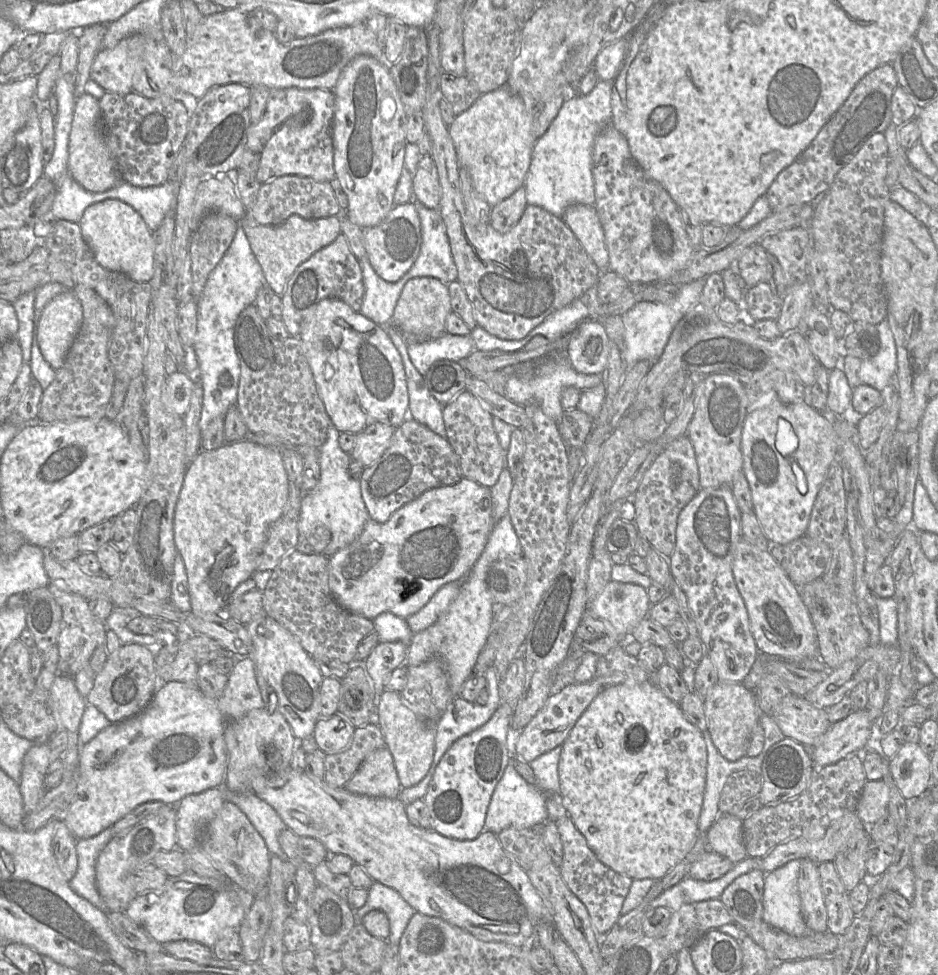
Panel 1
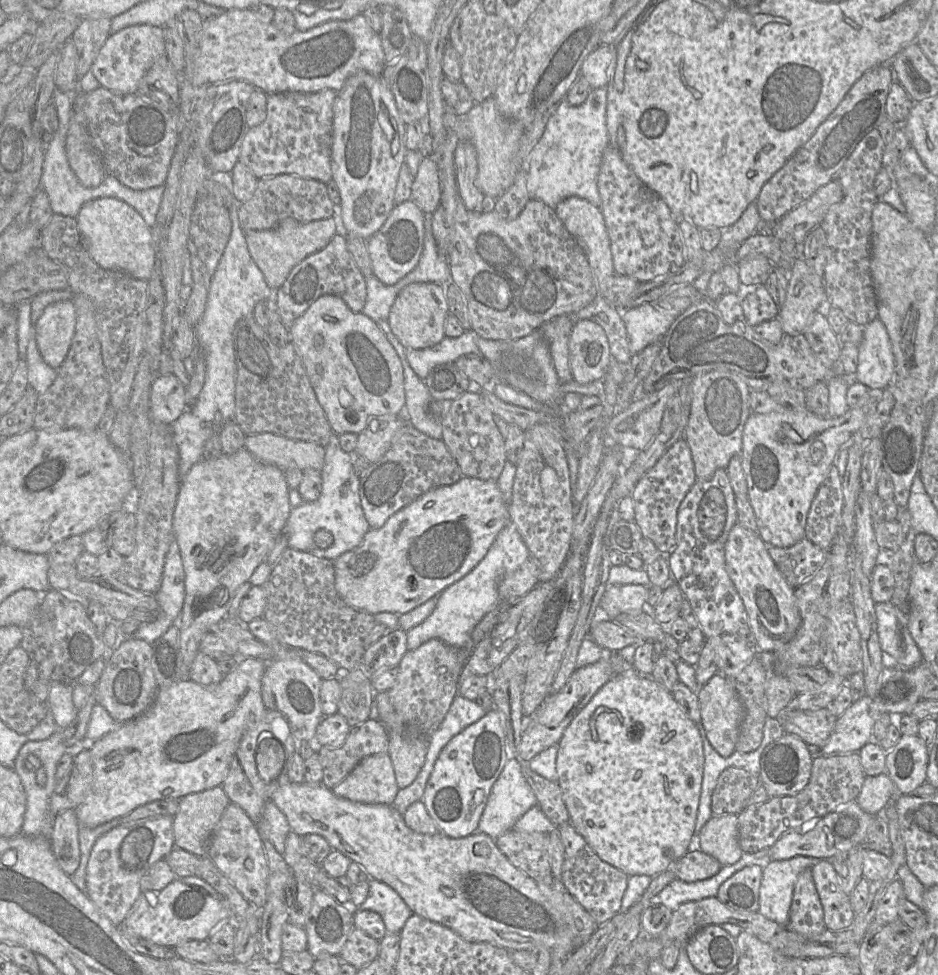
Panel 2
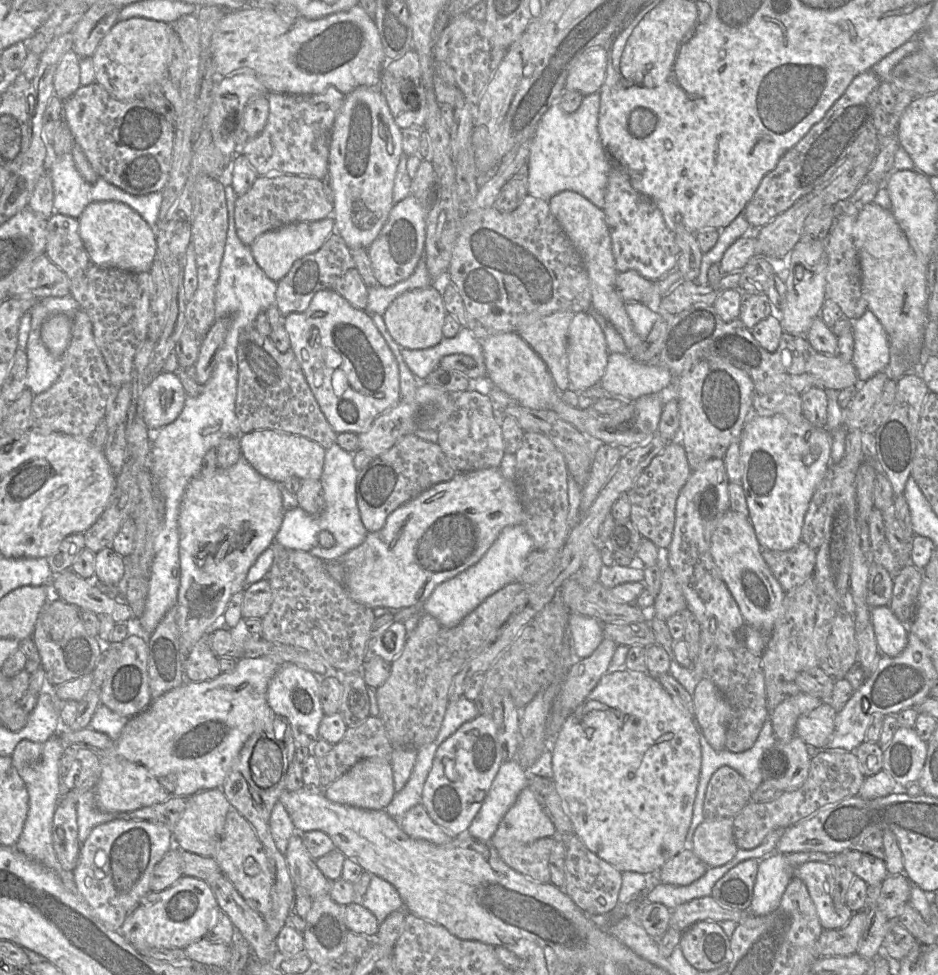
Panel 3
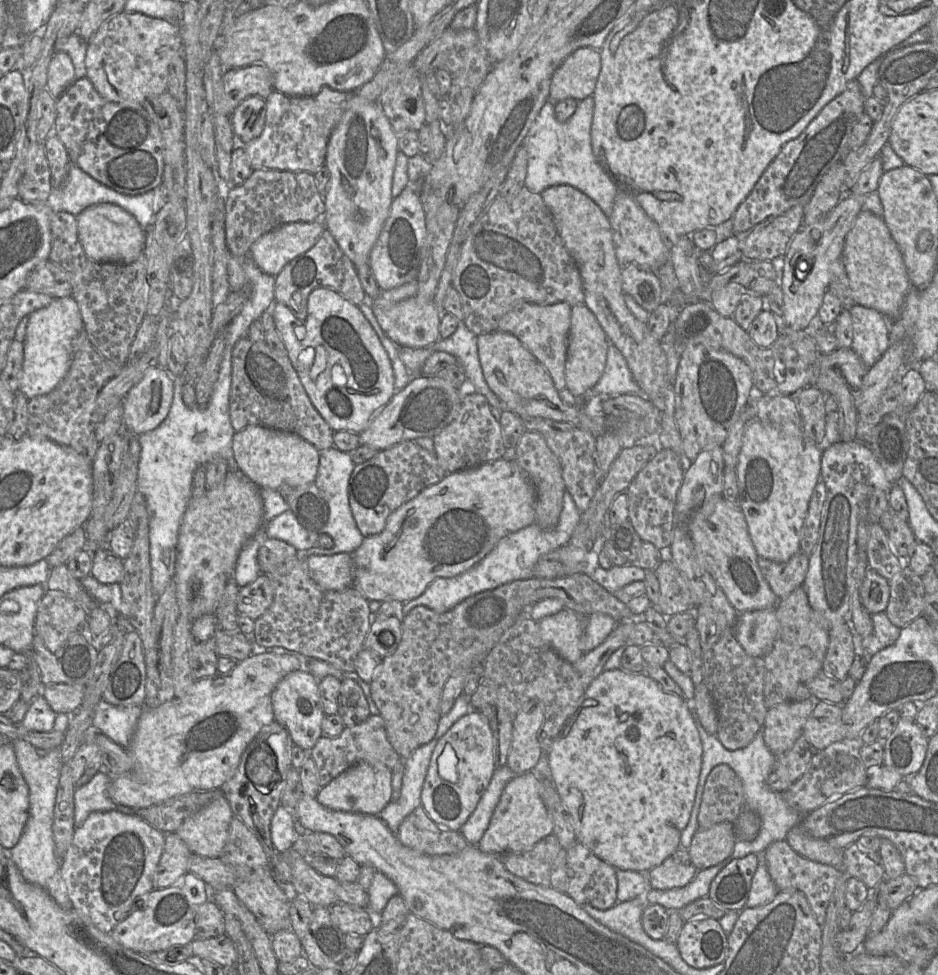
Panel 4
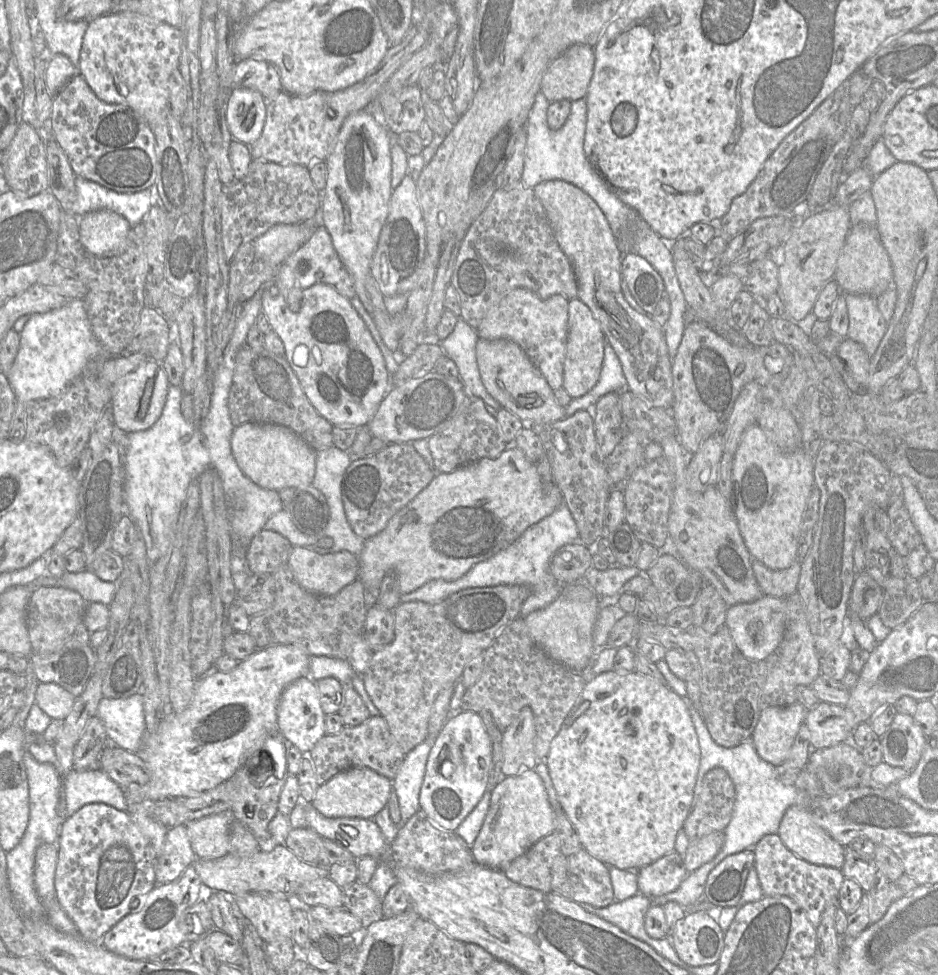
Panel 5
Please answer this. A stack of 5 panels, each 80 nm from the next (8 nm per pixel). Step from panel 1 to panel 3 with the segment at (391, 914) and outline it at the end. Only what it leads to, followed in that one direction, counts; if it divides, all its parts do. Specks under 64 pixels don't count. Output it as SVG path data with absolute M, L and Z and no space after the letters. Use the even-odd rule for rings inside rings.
M372 875L365 895L357 902L370 910L379 923L383 922L392 912L405 909L404 902L396 888L376 875Z

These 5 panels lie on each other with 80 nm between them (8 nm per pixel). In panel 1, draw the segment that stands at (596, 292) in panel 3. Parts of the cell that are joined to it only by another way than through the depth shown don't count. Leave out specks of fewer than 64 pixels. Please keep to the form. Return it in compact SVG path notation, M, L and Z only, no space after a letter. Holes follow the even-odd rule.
M570 205L565 209L562 220L574 233L599 271L603 273L609 270L609 254L604 231L595 206Z

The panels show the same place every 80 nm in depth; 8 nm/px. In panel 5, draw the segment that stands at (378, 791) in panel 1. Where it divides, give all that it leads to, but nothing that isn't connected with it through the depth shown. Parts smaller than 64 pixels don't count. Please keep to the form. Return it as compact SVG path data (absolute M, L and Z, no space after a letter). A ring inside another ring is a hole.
M355 767L338 773L320 785L311 805L328 818L373 819L387 806L391 789L392 781L390 779L369 768Z

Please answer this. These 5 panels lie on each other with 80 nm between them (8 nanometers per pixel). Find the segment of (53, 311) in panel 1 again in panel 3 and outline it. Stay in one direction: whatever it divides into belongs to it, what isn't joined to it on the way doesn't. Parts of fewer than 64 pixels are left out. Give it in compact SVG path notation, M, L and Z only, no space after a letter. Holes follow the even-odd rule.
M57 314L47 319L41 328L41 339L48 351L63 358L72 339L73 319L65 314Z

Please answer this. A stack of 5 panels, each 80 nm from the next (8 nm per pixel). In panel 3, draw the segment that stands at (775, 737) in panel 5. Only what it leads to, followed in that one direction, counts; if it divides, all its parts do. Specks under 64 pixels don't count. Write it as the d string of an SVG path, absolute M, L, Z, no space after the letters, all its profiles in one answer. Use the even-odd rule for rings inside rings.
M799 693L780 703L769 714L777 742L788 742L796 735L796 722L804 714L817 708L823 701L815 696Z

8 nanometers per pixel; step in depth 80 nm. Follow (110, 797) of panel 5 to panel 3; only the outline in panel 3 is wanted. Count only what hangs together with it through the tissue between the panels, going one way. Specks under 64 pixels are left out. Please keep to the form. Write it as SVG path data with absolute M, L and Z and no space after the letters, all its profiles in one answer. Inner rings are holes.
M94 789L88 790L79 796L76 804L77 809L77 827L78 841L83 844L91 833L92 829L97 825L110 822L114 819L130 819L130 812L101 812L95 804Z

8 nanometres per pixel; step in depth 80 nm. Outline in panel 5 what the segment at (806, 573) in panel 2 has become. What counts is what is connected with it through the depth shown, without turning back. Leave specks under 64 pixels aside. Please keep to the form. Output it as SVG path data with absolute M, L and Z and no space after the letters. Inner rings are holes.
M757 559L751 562L754 576L763 595L786 599L797 591L801 562L796 560L783 570L771 570Z

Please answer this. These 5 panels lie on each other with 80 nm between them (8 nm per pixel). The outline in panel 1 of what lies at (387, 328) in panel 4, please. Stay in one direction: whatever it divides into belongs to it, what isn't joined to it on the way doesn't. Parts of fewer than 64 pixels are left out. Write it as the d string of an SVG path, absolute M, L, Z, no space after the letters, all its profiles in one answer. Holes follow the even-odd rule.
M416 277L404 285L391 322L407 342L424 342L446 333L445 323L450 312L448 285L433 277Z

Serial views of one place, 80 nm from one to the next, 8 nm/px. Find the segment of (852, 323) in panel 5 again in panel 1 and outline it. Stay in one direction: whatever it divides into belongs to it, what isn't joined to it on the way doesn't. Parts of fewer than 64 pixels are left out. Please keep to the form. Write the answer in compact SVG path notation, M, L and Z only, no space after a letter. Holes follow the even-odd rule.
M885 319L876 326L880 349L874 357L861 361L858 377L861 384L871 386L885 395L898 391L897 351L888 321Z

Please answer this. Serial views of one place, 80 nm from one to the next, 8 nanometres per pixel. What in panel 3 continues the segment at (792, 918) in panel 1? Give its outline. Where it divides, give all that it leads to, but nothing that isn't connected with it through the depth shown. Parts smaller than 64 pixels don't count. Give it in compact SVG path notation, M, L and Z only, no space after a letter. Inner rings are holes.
M821 852L778 853L759 862L748 912L756 916L772 913L779 907L782 896L793 878L794 870L798 866L812 861L830 864L832 856Z

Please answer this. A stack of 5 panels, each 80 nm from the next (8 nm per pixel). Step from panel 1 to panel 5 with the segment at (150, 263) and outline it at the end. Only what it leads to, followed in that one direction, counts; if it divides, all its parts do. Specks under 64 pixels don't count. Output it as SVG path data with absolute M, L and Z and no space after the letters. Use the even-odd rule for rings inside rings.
M98 210L78 218L80 241L90 253L115 256L126 250L131 226L121 215L109 210Z

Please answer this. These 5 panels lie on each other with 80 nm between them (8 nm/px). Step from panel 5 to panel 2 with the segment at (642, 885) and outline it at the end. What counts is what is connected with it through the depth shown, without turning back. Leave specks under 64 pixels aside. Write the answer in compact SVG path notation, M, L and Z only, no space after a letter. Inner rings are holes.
M701 850L688 851L672 864L675 878L684 882L695 882L711 878L719 872L722 865Z

